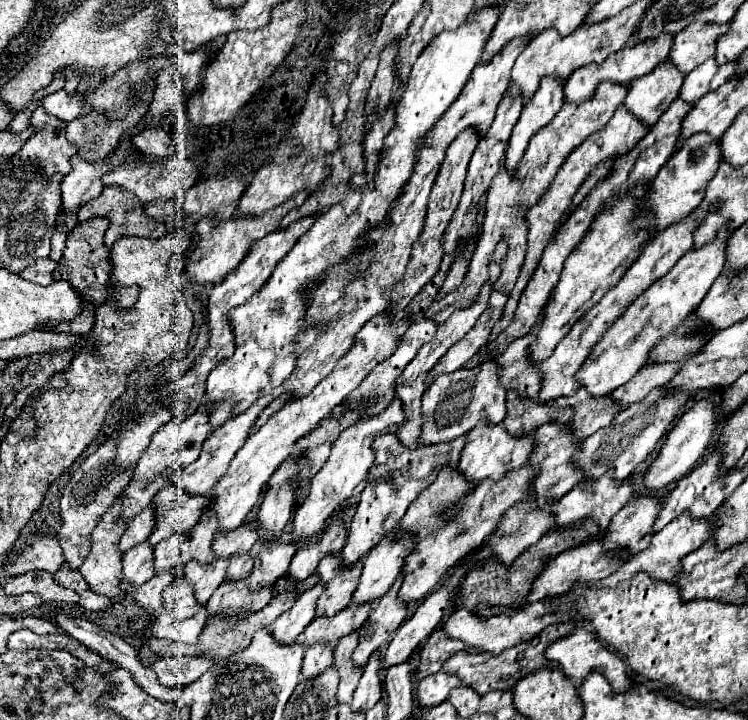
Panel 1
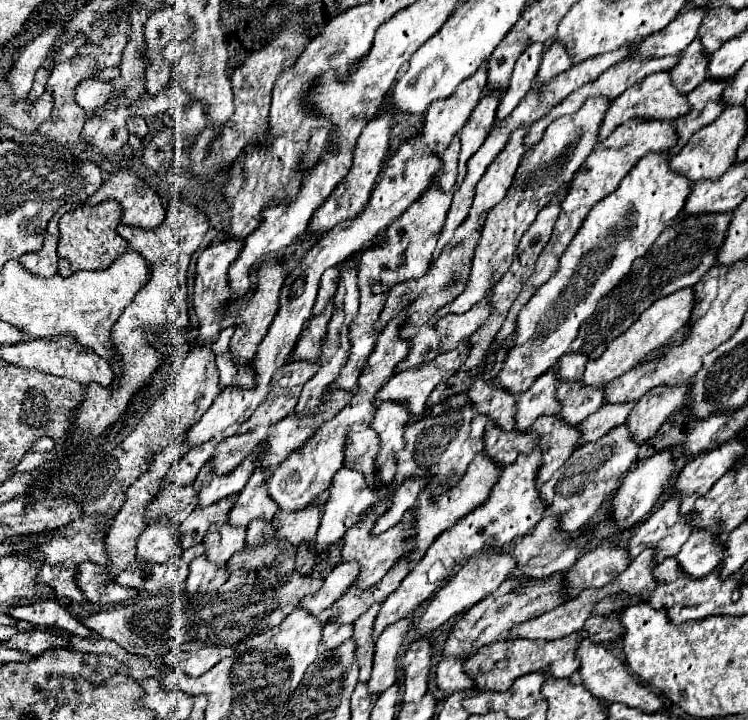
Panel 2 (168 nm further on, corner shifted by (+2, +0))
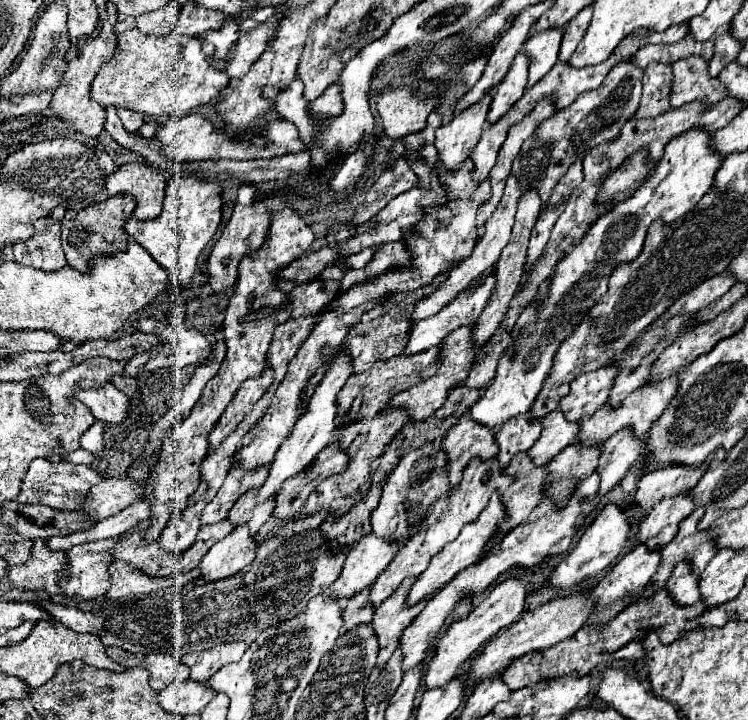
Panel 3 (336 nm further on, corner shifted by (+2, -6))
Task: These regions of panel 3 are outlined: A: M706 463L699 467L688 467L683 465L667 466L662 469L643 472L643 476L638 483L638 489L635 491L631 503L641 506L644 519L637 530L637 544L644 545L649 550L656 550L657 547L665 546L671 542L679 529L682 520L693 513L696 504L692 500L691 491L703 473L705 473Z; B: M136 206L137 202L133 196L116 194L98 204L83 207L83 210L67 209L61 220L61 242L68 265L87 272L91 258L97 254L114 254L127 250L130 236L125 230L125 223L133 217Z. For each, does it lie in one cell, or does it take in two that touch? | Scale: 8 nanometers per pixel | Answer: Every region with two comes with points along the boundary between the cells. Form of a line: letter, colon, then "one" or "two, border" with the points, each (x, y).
A: two, border (688, 492), (662, 498), (648, 514), (644, 515)
B: one

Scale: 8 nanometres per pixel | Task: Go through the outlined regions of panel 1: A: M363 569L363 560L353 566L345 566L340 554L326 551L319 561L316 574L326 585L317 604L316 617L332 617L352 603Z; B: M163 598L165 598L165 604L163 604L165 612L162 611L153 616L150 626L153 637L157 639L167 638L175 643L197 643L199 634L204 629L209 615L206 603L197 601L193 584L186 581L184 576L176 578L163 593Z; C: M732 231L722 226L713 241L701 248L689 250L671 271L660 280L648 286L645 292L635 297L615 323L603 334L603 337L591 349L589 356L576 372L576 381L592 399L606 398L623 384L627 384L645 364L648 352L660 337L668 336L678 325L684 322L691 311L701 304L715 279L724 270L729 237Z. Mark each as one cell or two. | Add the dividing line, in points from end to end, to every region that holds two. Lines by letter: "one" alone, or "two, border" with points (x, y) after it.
A: one
B: one
C: one

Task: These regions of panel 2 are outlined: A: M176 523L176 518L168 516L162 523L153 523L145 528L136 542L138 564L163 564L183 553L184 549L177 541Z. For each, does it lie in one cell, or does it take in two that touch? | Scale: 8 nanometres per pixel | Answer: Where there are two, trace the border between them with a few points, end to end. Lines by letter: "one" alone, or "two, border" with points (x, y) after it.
A: one

